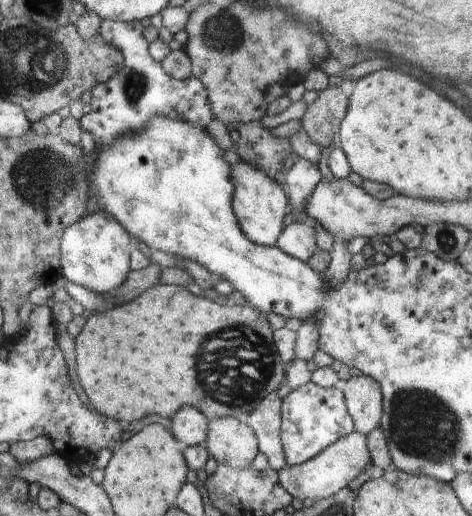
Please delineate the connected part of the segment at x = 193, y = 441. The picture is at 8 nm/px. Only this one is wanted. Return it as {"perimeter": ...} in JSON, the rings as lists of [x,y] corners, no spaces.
{"perimeter":[[[184,407],[170,421],[170,429],[179,438],[180,443],[186,443],[188,446],[204,445],[210,430],[210,419],[206,415],[202,415],[194,407]]]}

